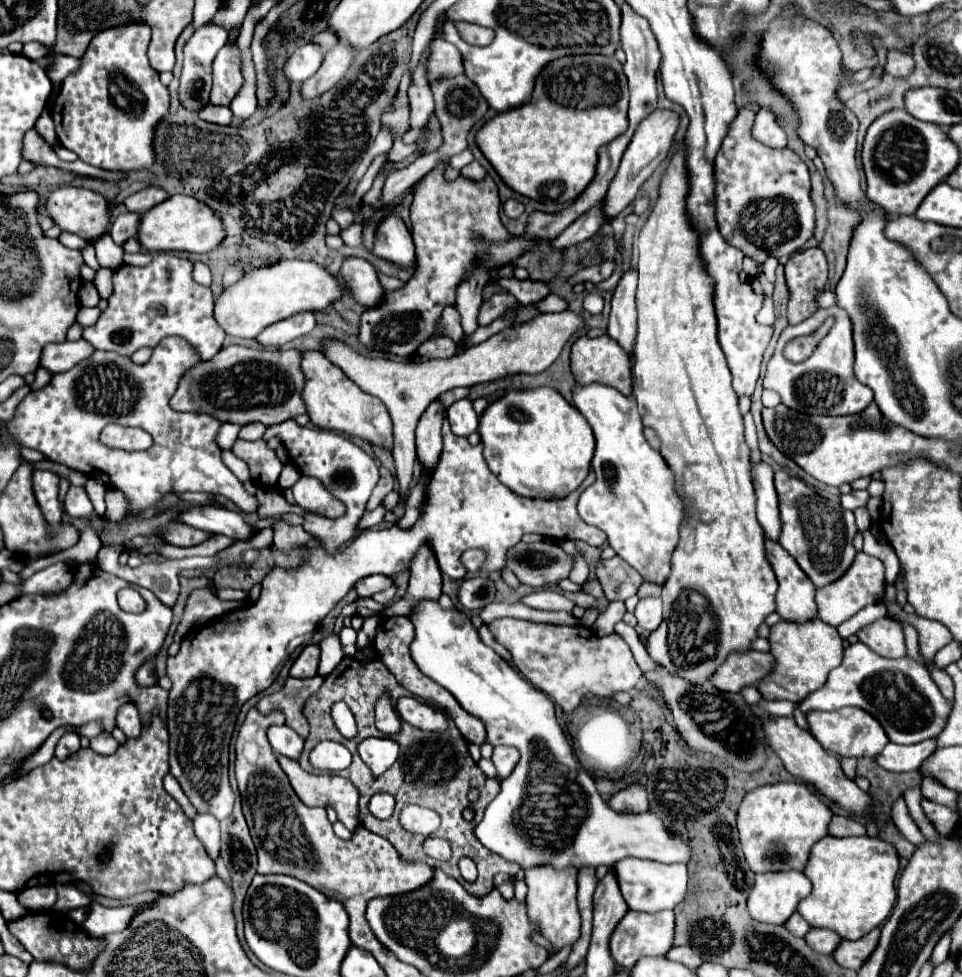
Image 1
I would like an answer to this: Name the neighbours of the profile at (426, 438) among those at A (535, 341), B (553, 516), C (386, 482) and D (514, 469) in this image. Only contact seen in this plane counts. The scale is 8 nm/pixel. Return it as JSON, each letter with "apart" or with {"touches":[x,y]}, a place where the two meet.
{"A":{"touches":[416,425]},"B":{"touches":[442,445]},"C":"apart","D":"apart"}

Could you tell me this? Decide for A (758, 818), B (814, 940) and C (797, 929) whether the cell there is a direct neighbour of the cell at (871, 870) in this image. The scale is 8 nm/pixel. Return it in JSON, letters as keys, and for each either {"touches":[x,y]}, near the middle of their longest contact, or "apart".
{"A":{"touches":[811,848]},"B":{"touches":[827,929]},"C":{"touches":[803,918]}}

